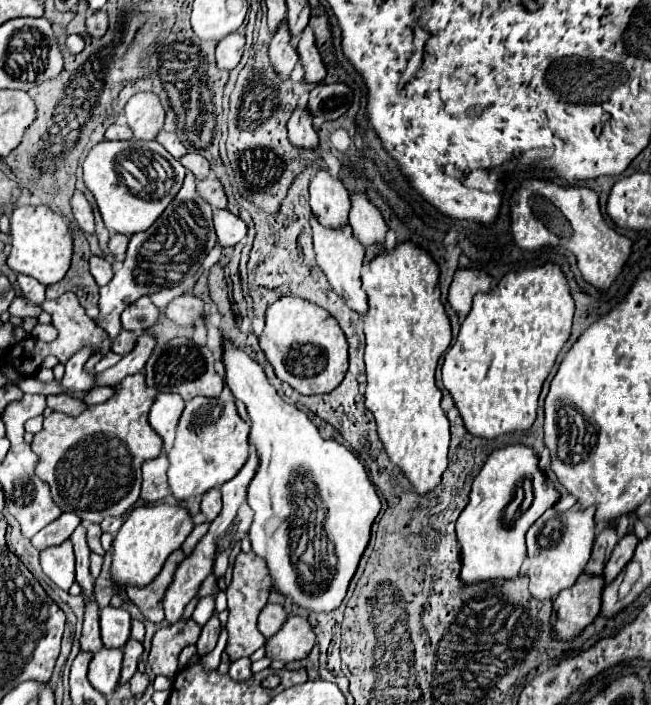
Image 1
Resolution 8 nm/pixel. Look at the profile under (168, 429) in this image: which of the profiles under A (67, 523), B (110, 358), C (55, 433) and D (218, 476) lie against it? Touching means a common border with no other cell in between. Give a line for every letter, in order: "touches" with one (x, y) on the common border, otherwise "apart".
A: apart
B: apart
C: touches (152, 427)
D: touches (176, 428)

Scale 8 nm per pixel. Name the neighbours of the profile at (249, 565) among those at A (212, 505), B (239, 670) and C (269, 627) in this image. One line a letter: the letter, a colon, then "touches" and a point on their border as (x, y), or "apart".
A: apart
B: touches (240, 657)
C: touches (257, 621)

